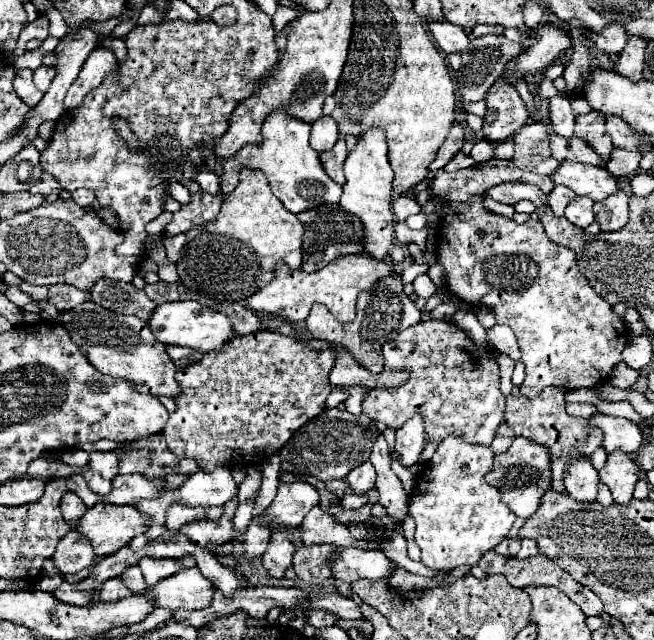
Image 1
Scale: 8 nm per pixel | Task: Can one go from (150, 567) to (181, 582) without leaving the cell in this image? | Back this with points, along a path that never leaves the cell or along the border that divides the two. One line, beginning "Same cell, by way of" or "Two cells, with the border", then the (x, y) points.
Two cells, with the border (147, 586), (157, 585), (158, 581), (164, 580), (166, 577), (171, 577), (184, 569), (196, 566)

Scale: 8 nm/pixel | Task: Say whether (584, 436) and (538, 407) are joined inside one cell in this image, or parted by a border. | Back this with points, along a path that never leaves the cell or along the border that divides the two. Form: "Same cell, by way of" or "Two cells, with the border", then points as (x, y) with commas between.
Same cell, by way of (557, 412)

